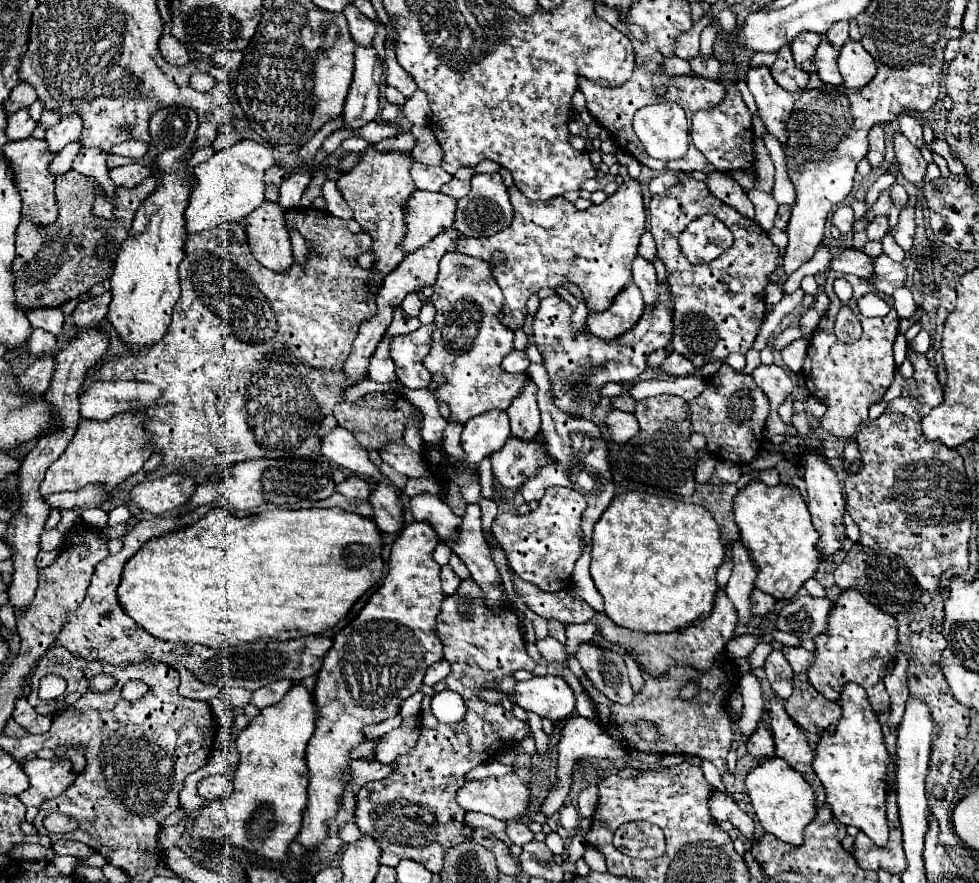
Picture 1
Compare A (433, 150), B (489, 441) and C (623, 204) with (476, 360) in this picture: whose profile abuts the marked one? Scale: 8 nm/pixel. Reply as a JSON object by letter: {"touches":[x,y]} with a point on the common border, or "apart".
{"A":"apart","B":{"touches":[485,413]},"C":{"touches":[503,299]}}

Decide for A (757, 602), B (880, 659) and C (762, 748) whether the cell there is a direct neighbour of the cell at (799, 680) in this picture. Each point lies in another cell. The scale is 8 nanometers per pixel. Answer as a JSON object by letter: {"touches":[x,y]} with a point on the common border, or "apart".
{"A":"apart","B":{"touches":[808,668]},"C":"apart"}

